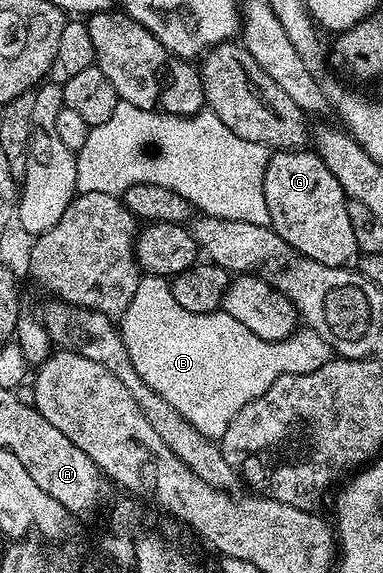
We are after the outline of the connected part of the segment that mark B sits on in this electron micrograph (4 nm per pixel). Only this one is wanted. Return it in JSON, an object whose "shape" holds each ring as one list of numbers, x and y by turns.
{"shape":[[154,275,142,278,131,304,120,319,120,329,129,360,148,388,160,392,160,396,164,396,164,400,168,400,168,404,172,404,172,408,176,408,176,412,197,432,213,440,220,440,236,412,268,392,280,376,316,372,316,368,324,368,332,357,329,344,309,328,295,330,283,342,269,342,256,336,256,332,248,332,240,320,227,314,190,313,176,302,170,292,170,282]]}

